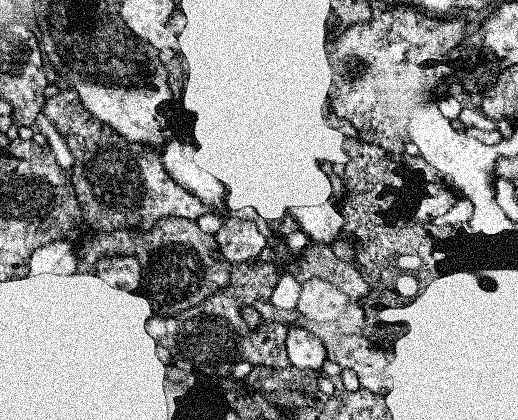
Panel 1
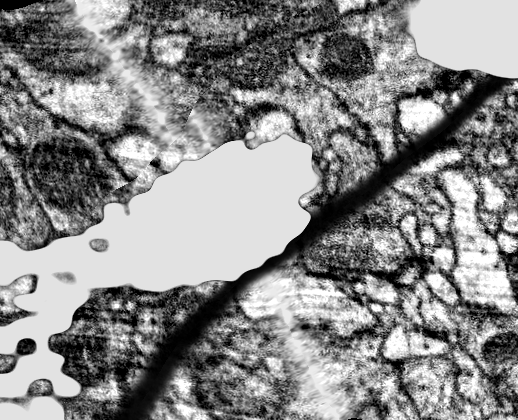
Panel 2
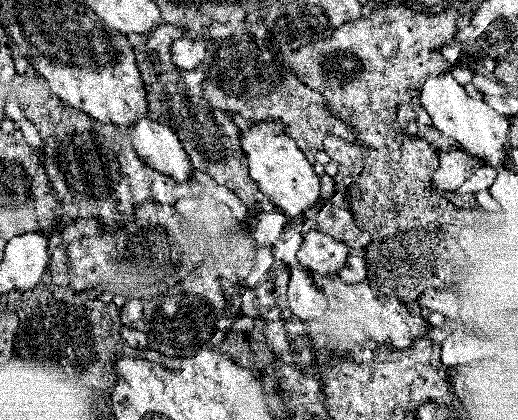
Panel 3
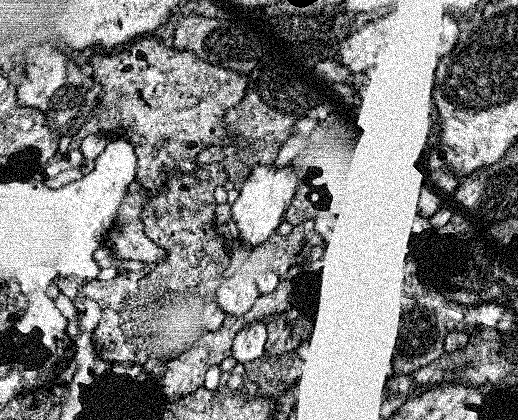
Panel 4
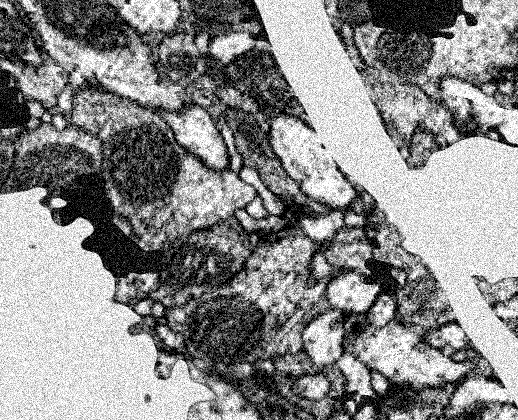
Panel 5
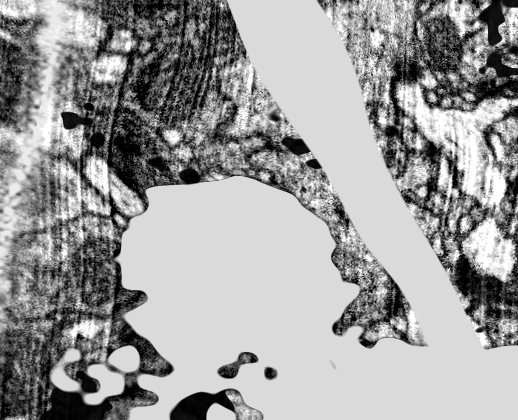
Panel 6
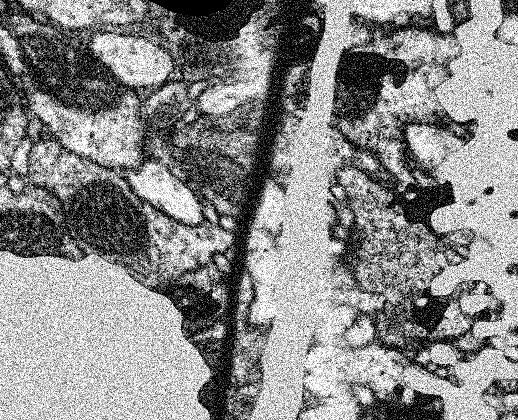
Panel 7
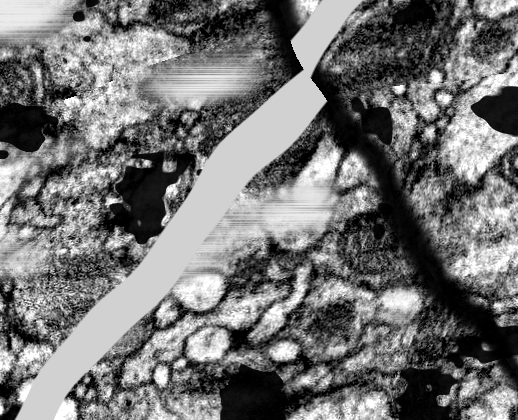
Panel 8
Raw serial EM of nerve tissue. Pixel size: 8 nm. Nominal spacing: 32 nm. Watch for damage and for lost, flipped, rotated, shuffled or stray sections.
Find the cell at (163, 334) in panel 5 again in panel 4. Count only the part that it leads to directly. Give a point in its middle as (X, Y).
(457, 340)

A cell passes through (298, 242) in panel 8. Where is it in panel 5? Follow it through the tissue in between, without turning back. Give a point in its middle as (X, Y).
(257, 210)

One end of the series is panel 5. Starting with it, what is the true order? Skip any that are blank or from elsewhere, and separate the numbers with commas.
5, 7, 2, 3, 1, 4, 6, 8

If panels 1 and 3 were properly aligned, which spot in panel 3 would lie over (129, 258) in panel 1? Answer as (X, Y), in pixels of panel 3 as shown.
(105, 243)

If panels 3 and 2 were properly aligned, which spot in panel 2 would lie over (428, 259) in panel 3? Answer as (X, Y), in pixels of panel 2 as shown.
(364, 243)

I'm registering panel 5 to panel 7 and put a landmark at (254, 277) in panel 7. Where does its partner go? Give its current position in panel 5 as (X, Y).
(309, 240)

